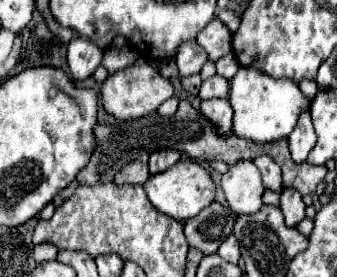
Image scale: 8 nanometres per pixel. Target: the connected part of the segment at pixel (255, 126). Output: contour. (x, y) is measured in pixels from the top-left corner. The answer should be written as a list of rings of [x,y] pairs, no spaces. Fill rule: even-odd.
[[[240,67],[238,73],[230,79],[228,101],[234,109],[232,119],[234,135],[256,143],[270,143],[288,137],[296,127],[298,117],[310,105],[308,97],[300,91],[300,87],[292,79],[274,79],[262,71],[248,67]]]

